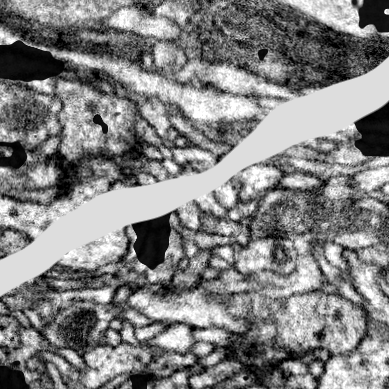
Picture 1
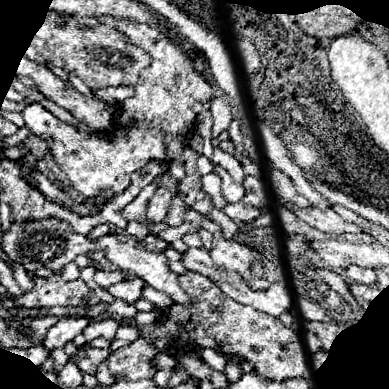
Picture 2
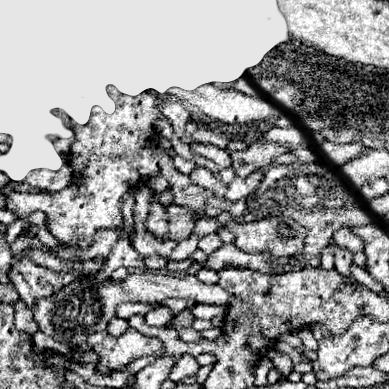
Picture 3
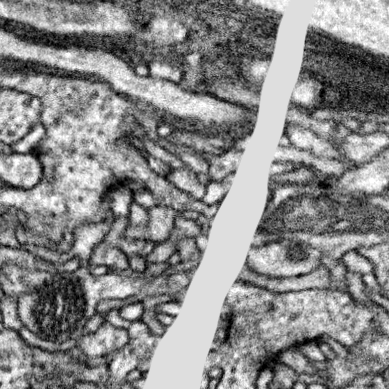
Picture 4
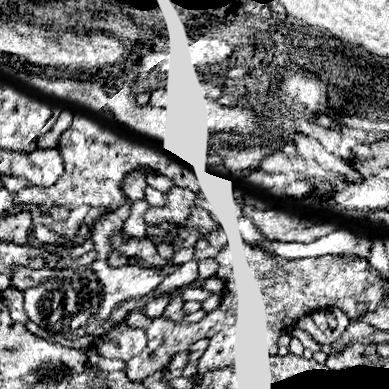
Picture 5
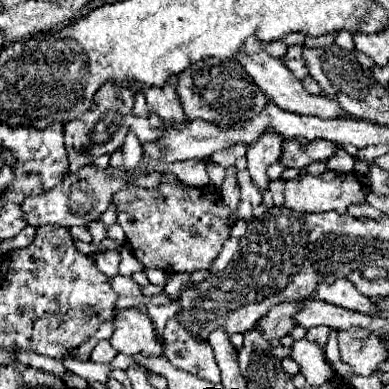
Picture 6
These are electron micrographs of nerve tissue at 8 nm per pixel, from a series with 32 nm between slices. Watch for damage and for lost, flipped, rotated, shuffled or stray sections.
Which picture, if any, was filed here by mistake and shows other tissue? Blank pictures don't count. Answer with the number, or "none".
6

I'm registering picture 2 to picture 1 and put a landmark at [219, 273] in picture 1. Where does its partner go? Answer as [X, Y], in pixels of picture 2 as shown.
[191, 249]

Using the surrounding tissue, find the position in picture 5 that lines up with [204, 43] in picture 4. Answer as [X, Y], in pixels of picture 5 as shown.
[250, 59]

